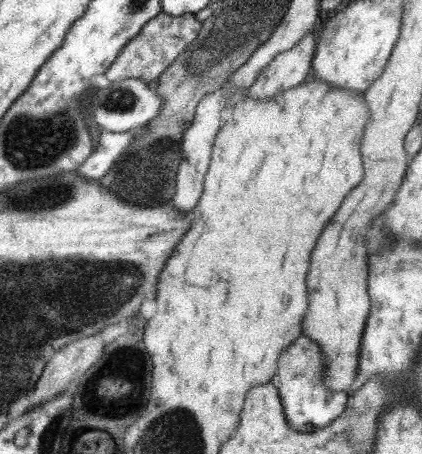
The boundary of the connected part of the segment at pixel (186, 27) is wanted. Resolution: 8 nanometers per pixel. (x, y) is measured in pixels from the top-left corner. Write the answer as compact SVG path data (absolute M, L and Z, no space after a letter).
M161 11L157 16L150 18L137 33L135 38L131 38L123 48L121 52L115 56L112 66L103 73L105 78L105 84L111 84L111 82L121 82L121 80L127 78L137 78L141 82L151 82L155 80L167 66L170 66L187 48L189 43L193 42L193 39L200 31L200 23L195 19L194 13L185 13L181 16L169 16L165 12Z

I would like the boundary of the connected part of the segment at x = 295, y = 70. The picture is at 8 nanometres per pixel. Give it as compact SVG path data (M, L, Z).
M307 32L293 48L273 56L270 64L261 68L255 82L247 89L247 98L267 100L297 86L311 75L311 60L316 47L312 32Z

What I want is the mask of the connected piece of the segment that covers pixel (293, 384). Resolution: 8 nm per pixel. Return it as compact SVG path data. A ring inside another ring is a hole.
M299 335L277 357L277 371L273 381L277 385L285 420L295 432L325 428L345 410L348 396L344 392L329 391L321 381L323 364L325 359L319 345L307 338L307 335Z

